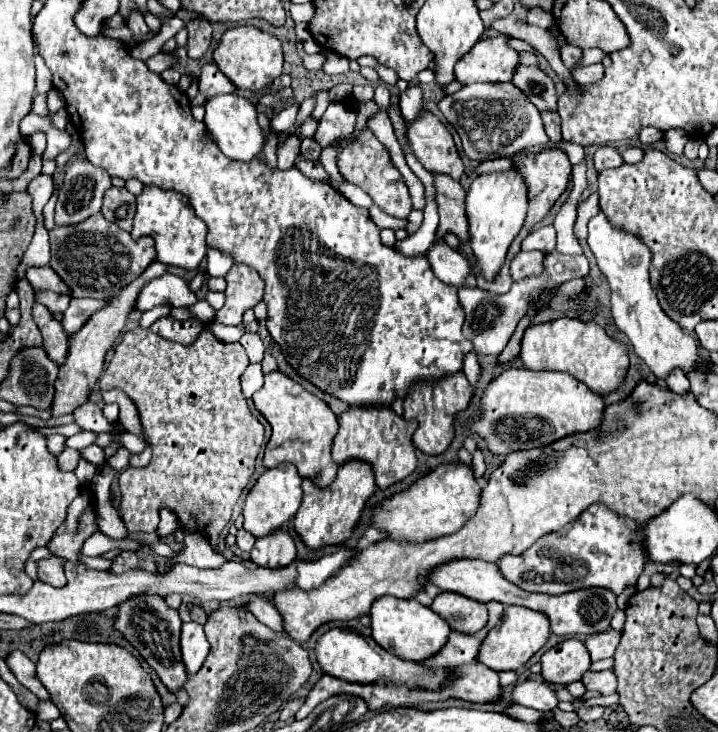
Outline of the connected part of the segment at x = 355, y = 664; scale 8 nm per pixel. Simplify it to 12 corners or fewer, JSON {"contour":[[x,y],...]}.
{"contour":[[328,629],[316,641],[324,673],[358,683],[388,679],[436,689],[444,671],[424,671],[372,637]]}

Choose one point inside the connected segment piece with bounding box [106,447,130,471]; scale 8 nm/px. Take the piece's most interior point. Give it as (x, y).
(120, 460)

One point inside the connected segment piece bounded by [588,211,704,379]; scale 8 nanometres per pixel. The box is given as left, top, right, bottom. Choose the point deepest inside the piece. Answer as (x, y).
(624, 259)

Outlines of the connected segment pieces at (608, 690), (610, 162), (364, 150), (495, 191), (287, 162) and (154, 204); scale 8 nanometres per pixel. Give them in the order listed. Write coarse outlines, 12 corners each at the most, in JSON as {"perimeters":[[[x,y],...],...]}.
{"perimeters":[[[610,669],[588,671],[582,683],[600,695],[616,693],[616,677]],[[610,145],[594,153],[596,171],[620,167],[622,155]],[[364,129],[338,155],[348,183],[392,217],[412,201],[388,149]],[[518,173],[480,175],[466,195],[470,257],[494,281],[528,211]],[[294,135],[276,150],[277,167],[292,167],[301,153],[301,141]],[[146,185],[132,237],[150,235],[158,261],[196,269],[206,223],[182,193]]]}

